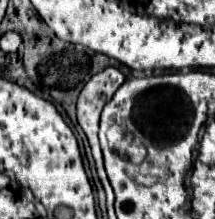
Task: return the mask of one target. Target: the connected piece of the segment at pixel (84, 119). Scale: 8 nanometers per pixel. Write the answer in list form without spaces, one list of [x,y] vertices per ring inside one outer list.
[[[108,66],[106,70],[98,72],[94,78],[90,78],[86,82],[86,86],[82,88],[82,92],[78,96],[78,102],[76,102],[78,124],[84,130],[86,138],[88,138],[88,144],[90,144],[94,160],[96,160],[98,176],[100,176],[100,180],[106,188],[110,188],[110,182],[108,182],[106,172],[104,172],[102,150],[100,150],[98,137],[100,112],[112,100],[114,92],[124,84],[124,80],[126,80],[126,76],[118,68]]]

